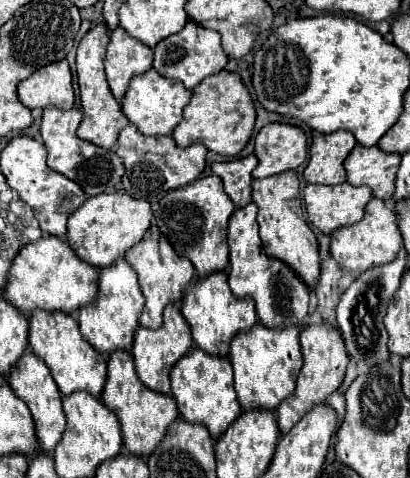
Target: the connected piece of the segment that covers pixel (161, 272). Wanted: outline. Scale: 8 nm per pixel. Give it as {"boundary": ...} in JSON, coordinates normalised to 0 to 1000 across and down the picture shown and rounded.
{"boundary":[[[371,471],[351,487],[351,496],[302,529],[302,542],[337,571],[337,596],[341,596],[341,609],[356,626],[337,672],[346,684],[385,688],[395,680],[395,646],[410,634],[439,634],[444,609],[454,605],[454,596],[473,579],[473,554],[454,538],[444,538],[424,525],[424,517],[410,508],[410,500],[390,487],[390,479],[380,471]]]}

